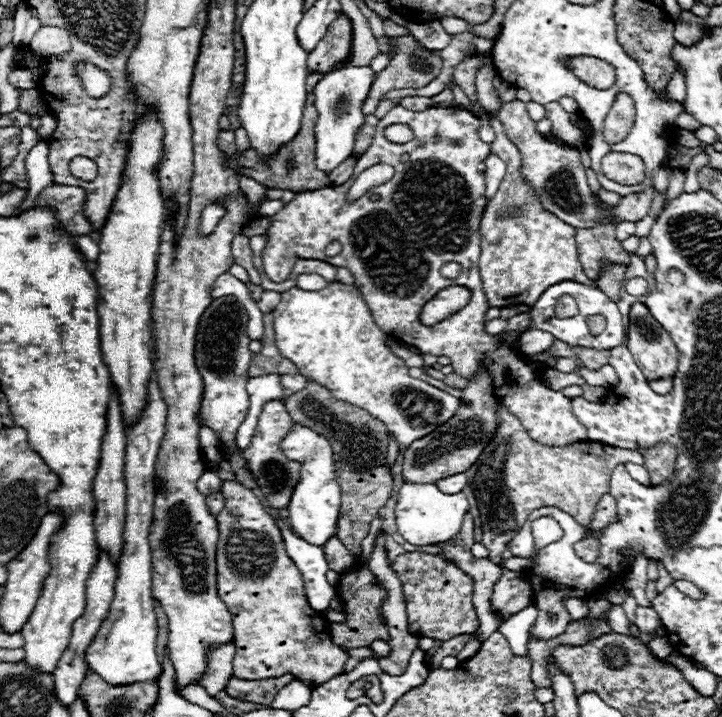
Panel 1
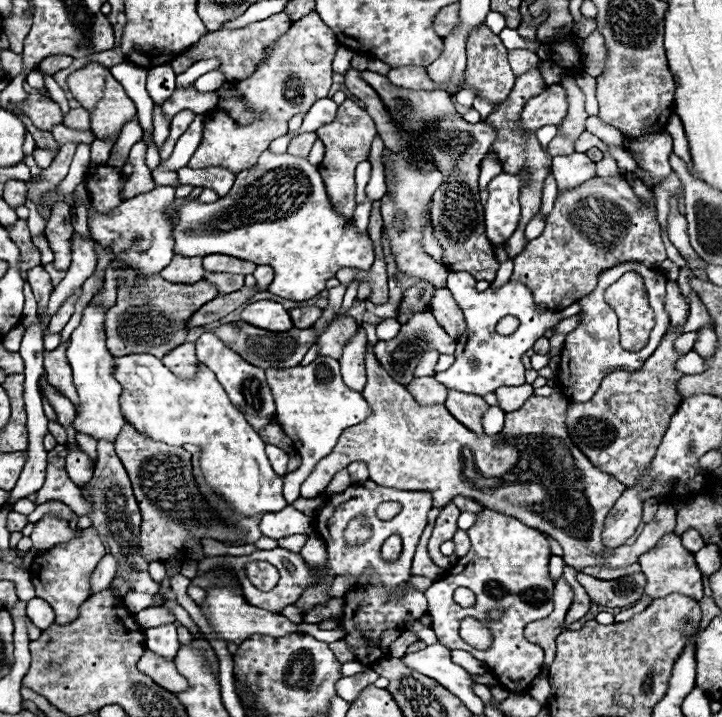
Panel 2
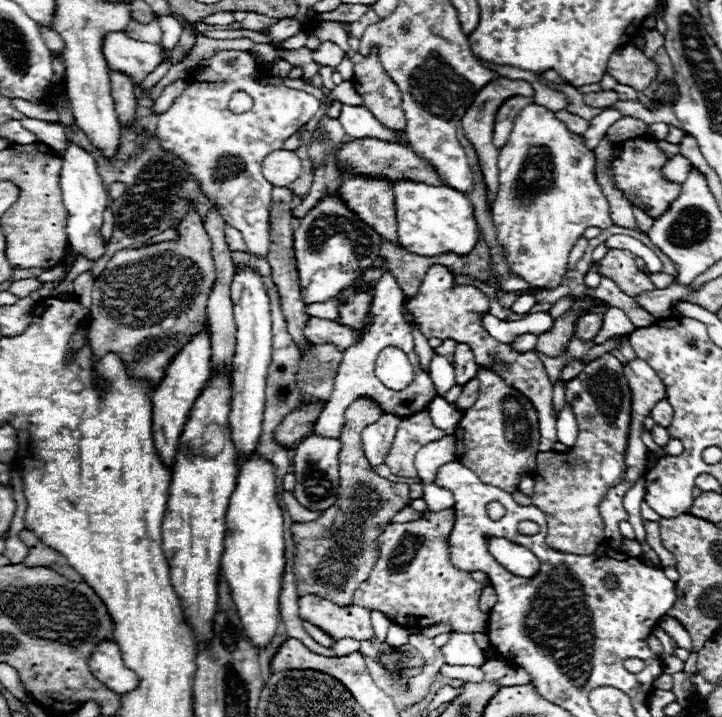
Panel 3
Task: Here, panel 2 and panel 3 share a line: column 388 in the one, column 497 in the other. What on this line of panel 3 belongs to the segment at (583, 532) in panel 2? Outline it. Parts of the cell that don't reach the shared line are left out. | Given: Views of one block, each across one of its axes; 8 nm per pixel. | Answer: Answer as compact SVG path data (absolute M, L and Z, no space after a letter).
M478 368L478 380L482 382L480 386L480 396L476 400L476 404L472 408L468 408L462 416L462 420L456 426L456 460L460 464L466 464L466 468L478 472L480 480L486 484L494 484L498 488L502 488L504 492L516 492L518 490L518 482L522 478L522 474L534 474L536 468L536 454L538 444L540 444L540 430L538 430L538 414L536 408L530 404L530 400L526 396L522 396L516 388L510 388L502 382L500 376L496 376L490 370Z

